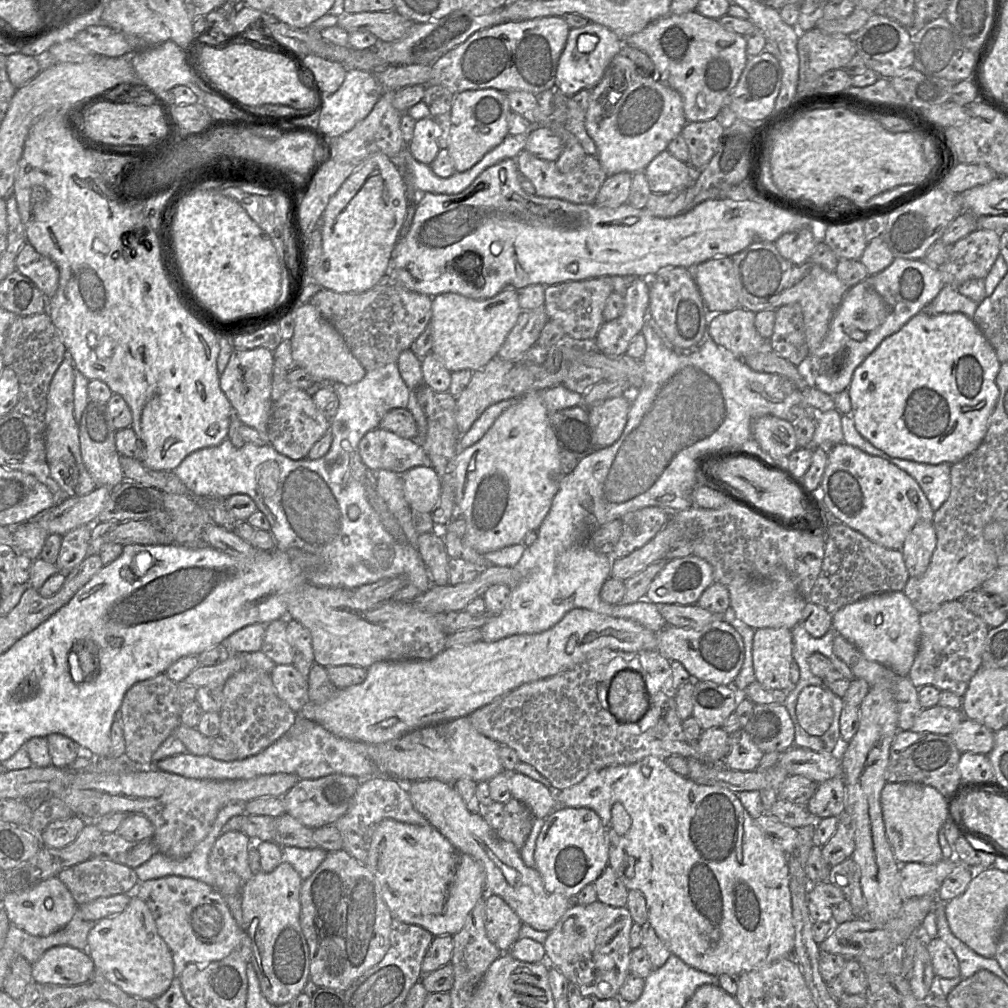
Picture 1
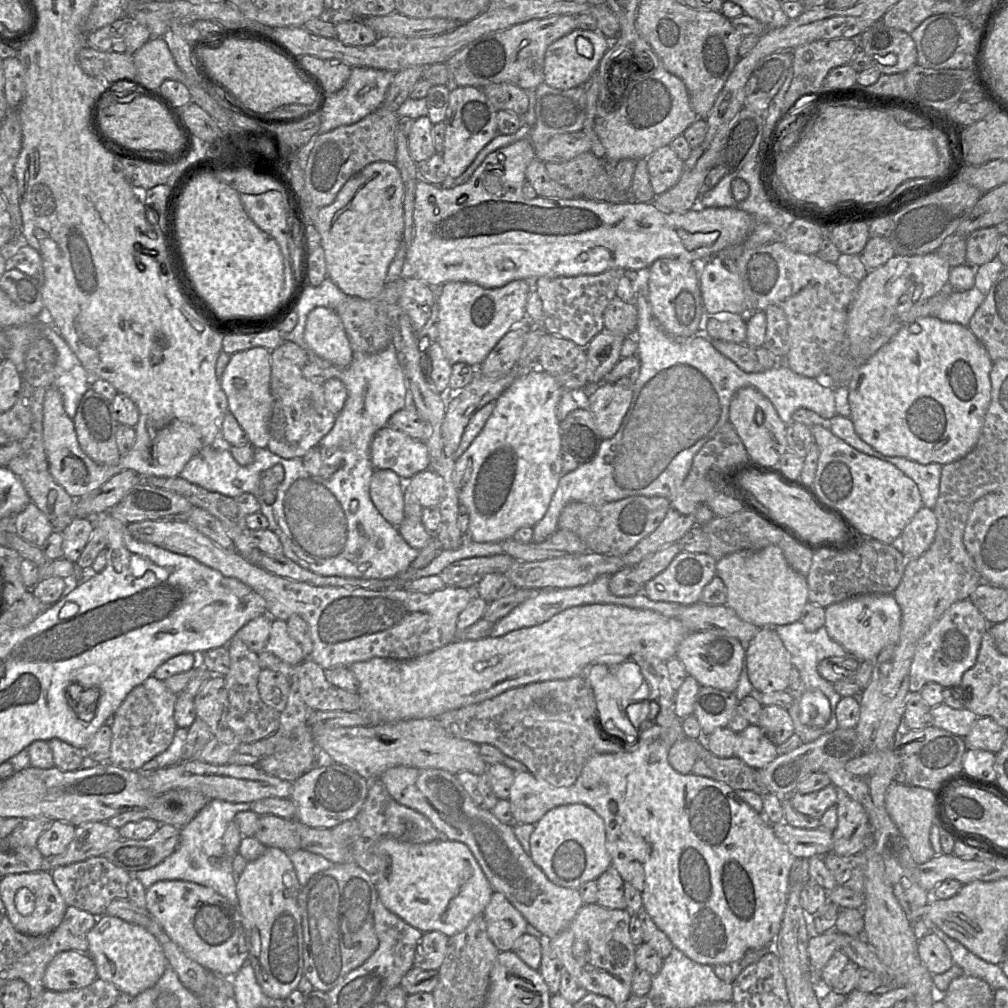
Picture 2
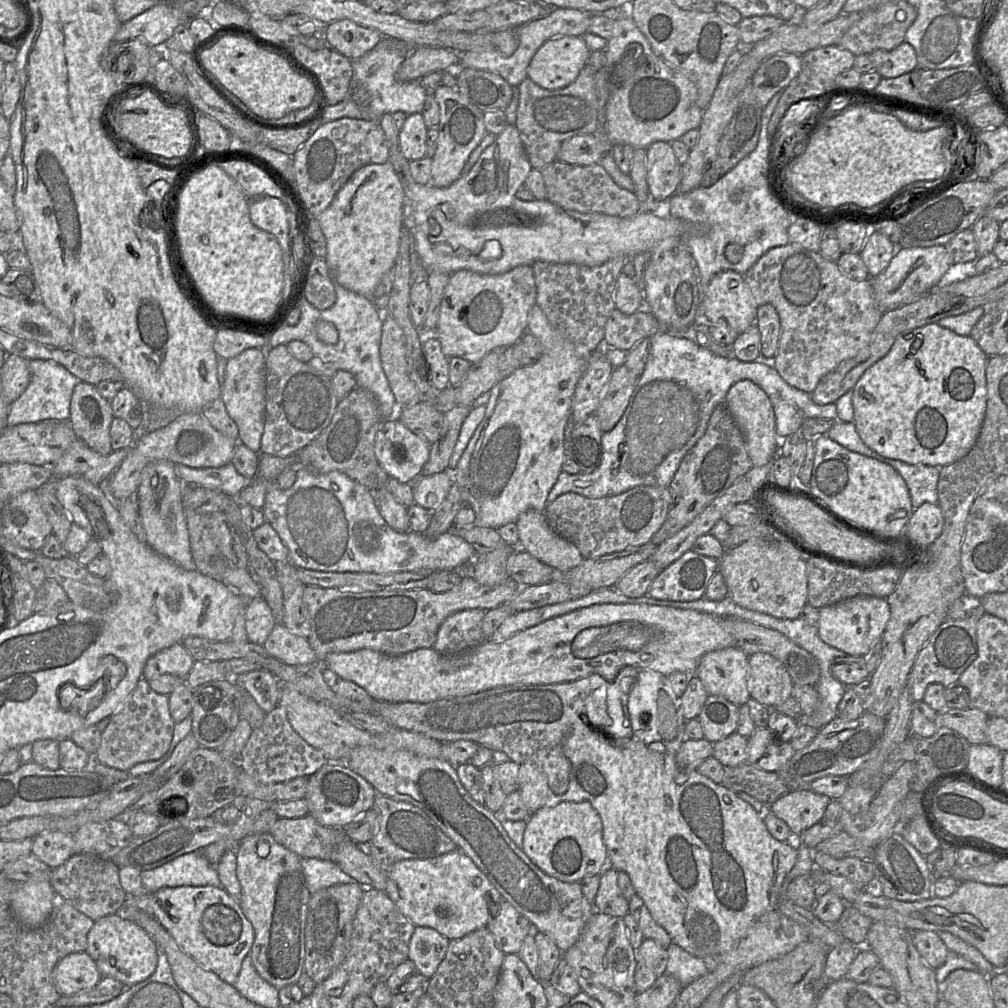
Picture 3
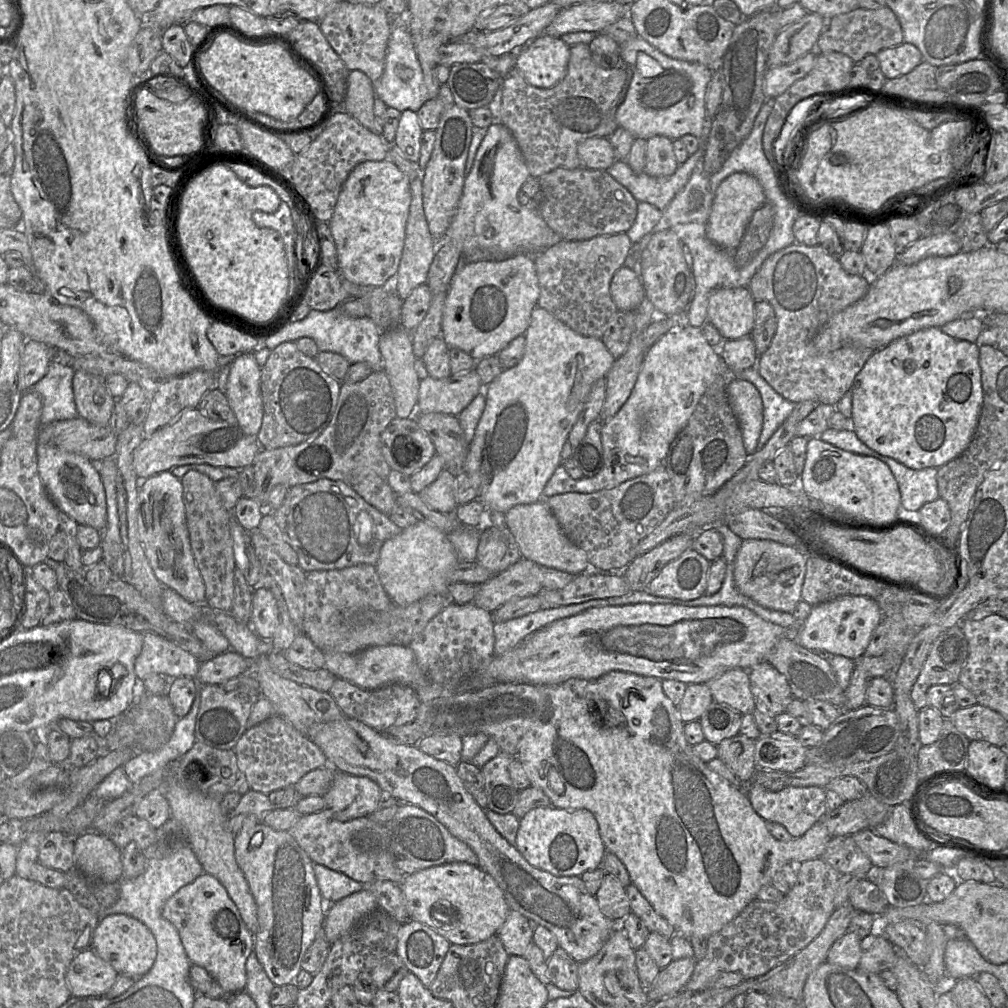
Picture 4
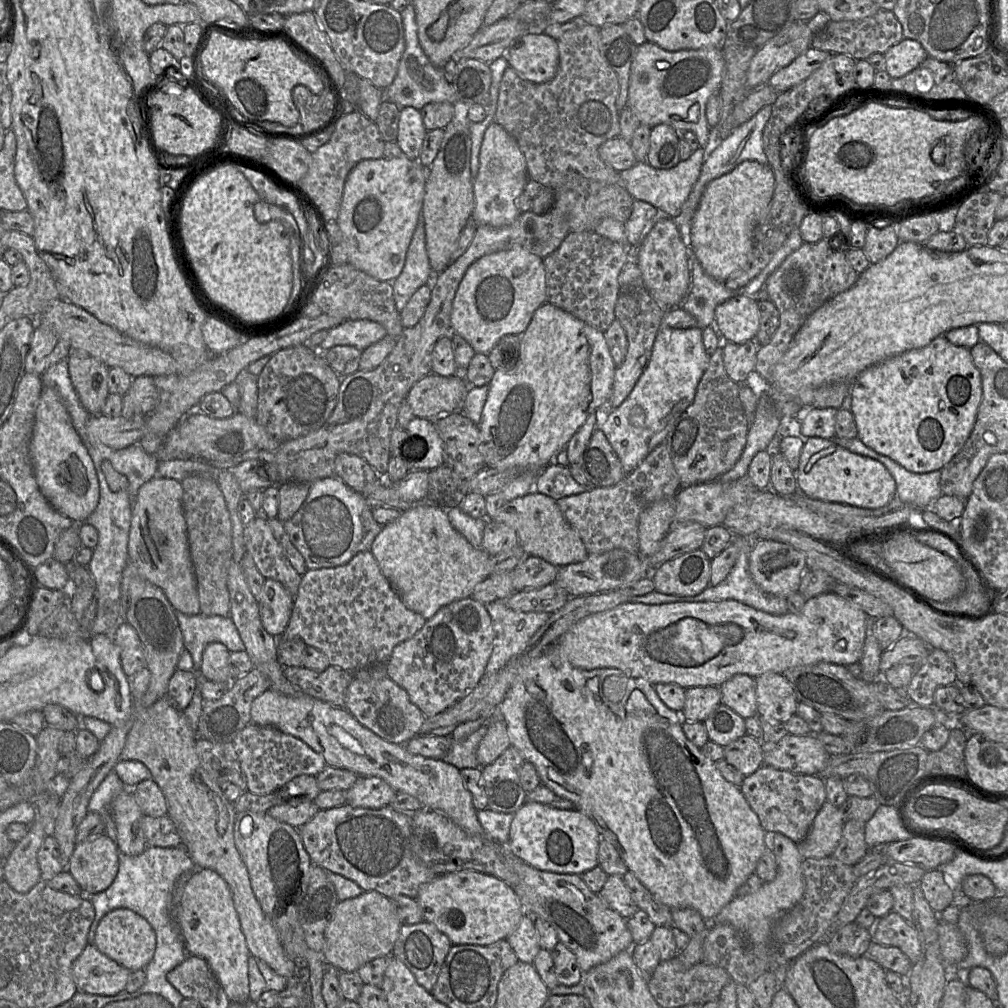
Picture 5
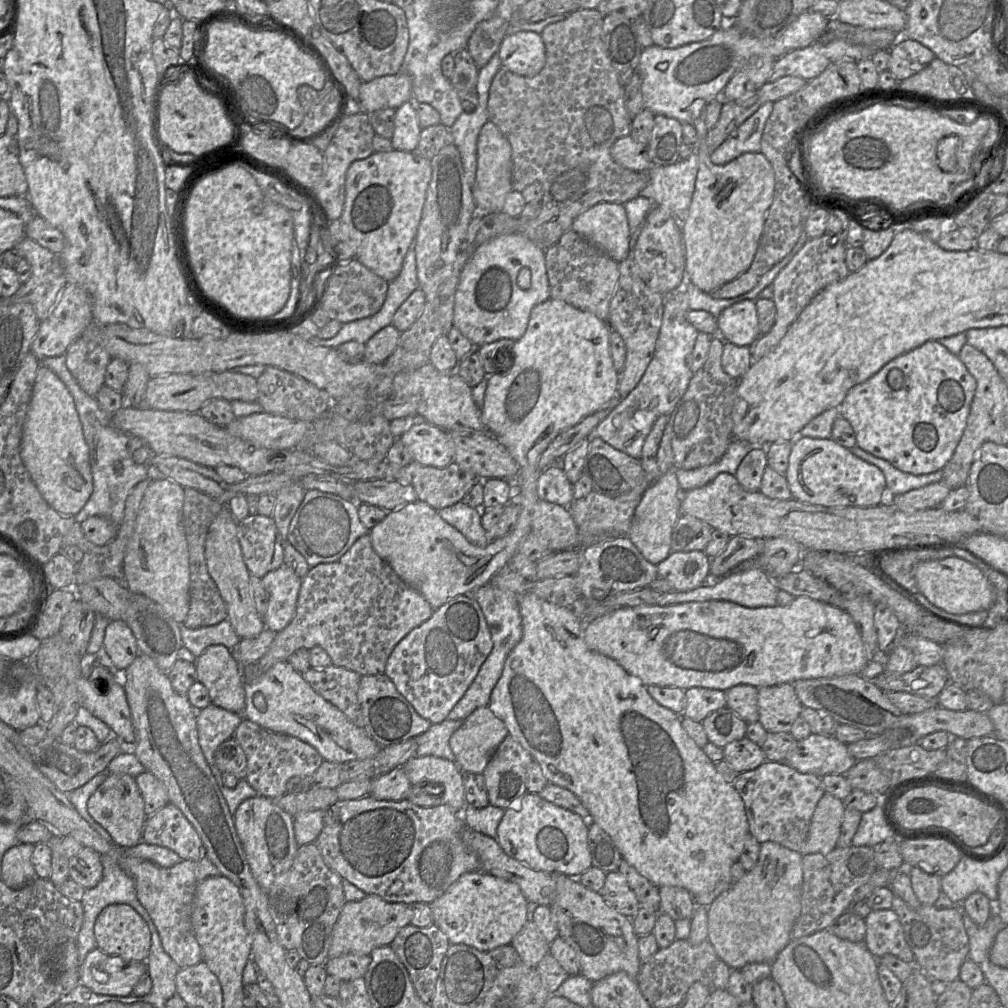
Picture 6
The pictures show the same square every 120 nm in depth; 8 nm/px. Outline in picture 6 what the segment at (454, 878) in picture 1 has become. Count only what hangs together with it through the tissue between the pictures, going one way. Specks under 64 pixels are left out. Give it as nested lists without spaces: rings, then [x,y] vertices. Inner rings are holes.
[[[475,870],[463,873],[439,898],[430,903],[433,921],[451,944],[466,944],[480,951],[511,944],[529,920],[529,902],[511,881]]]

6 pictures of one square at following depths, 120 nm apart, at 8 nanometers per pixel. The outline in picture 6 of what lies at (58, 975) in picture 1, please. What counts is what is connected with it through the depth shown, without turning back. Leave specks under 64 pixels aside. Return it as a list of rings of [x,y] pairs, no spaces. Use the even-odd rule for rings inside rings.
[[[95,947],[79,968],[80,983],[95,993],[129,996],[147,973],[146,961],[124,960]]]

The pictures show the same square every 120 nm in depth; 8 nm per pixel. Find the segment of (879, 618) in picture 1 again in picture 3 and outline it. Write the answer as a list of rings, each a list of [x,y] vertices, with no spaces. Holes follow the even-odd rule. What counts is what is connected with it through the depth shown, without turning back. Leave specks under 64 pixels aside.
[[[858,596],[819,609],[818,633],[823,642],[850,656],[864,656],[882,638],[890,618],[886,598]]]

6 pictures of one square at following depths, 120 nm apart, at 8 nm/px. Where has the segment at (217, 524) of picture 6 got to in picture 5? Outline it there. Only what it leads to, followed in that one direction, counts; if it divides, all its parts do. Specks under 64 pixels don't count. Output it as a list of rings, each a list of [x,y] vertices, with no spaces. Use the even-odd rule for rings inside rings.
[[[234,560],[231,561],[228,569],[227,588],[230,596],[229,616],[239,632],[253,668],[267,677],[269,689],[286,696],[300,696],[303,692],[294,686],[284,674],[284,666],[280,663],[277,655],[277,638],[269,634],[263,627],[257,599],[250,592],[241,564]]]

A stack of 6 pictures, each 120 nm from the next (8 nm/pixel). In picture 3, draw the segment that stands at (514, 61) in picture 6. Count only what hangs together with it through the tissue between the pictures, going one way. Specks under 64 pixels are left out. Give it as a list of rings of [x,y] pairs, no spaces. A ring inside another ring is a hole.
[[[583,36],[553,37],[533,56],[527,77],[548,90],[564,88],[577,78],[590,53]]]

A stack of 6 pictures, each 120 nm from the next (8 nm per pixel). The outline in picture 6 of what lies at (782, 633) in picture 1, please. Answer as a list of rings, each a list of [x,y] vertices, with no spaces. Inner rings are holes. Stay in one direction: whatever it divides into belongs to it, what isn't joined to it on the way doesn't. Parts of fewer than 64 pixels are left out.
[[[792,683],[758,689],[758,721],[767,733],[790,732],[802,708]]]

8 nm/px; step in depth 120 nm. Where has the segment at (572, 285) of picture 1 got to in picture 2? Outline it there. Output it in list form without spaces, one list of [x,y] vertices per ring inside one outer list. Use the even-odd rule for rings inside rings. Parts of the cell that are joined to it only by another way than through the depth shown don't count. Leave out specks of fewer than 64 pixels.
[[[608,270],[595,275],[543,276],[534,280],[533,287],[539,294],[543,305],[542,328],[544,331],[586,348],[591,340],[605,328],[604,312],[616,296],[622,274],[623,271]]]

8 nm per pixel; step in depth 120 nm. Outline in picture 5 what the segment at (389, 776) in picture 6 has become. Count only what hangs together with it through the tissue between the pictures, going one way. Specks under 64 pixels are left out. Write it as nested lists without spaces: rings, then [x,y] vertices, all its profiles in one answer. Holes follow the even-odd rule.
[[[359,777],[346,791],[346,804],[355,808],[379,809],[391,803],[397,792],[378,777]]]

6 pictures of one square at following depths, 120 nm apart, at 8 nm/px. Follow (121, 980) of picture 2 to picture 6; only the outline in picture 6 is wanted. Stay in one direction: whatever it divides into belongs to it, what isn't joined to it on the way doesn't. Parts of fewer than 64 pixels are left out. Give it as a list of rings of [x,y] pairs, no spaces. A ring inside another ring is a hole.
[[[110,904],[94,924],[96,947],[124,960],[146,961],[151,946],[151,932],[140,914],[127,904]]]

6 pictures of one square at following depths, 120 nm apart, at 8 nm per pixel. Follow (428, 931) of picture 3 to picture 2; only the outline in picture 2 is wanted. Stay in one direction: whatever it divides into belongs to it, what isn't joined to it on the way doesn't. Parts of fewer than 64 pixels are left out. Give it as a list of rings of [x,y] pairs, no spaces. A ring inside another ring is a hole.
[[[439,931],[423,933],[419,941],[414,966],[422,970],[438,970],[444,961],[449,937]]]

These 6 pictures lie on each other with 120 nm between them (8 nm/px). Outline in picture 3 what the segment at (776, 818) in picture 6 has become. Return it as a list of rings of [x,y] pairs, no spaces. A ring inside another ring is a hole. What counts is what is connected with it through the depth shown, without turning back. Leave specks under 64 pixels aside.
[[[803,787],[790,790],[768,806],[775,816],[789,827],[792,838],[799,837],[806,829],[819,822],[831,798]]]

